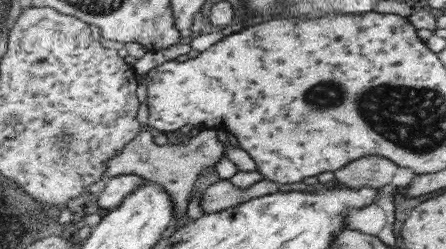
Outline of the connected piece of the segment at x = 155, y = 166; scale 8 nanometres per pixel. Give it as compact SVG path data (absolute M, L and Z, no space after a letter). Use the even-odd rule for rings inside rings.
M143 125L139 136L131 141L117 156L108 162L108 171L104 174L107 180L121 175L139 175L146 180L162 183L174 197L174 207L177 222L181 223L187 212L189 192L193 190L199 174L207 166L215 166L217 160L225 155L225 148L217 138L217 128L201 129L198 135L189 138L177 145L160 145L153 142L154 132L145 129Z

